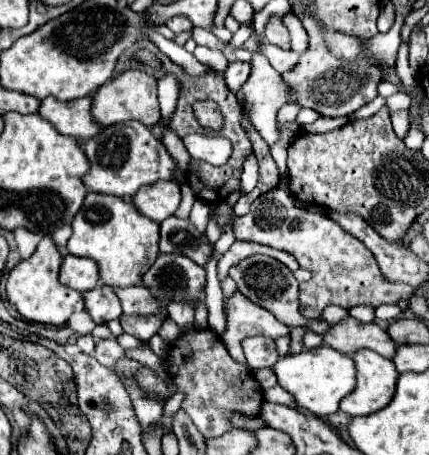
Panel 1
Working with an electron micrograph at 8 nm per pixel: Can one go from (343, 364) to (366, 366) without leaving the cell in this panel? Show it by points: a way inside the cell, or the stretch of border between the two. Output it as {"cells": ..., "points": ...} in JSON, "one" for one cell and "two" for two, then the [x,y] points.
{"cells":"two","points":[[339,410],[340,402],[345,397],[347,397],[349,393],[352,393],[354,391],[354,388],[357,384],[357,368],[352,356]]}

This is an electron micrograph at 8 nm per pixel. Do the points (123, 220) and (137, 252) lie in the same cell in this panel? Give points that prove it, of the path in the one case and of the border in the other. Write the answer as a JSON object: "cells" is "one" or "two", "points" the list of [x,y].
{"cells":"one","points":[[130,236]]}

